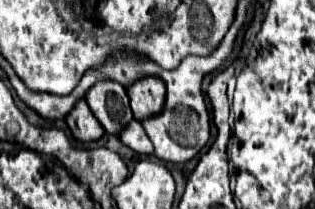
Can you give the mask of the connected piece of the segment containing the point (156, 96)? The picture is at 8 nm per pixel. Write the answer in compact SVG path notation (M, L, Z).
M145 77L127 89L131 99L131 109L137 121L155 117L165 107L165 85L153 77Z

